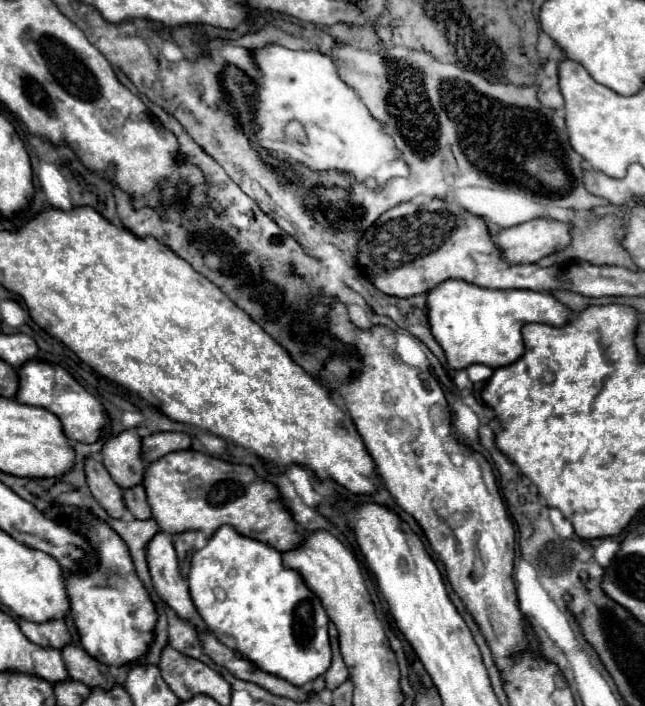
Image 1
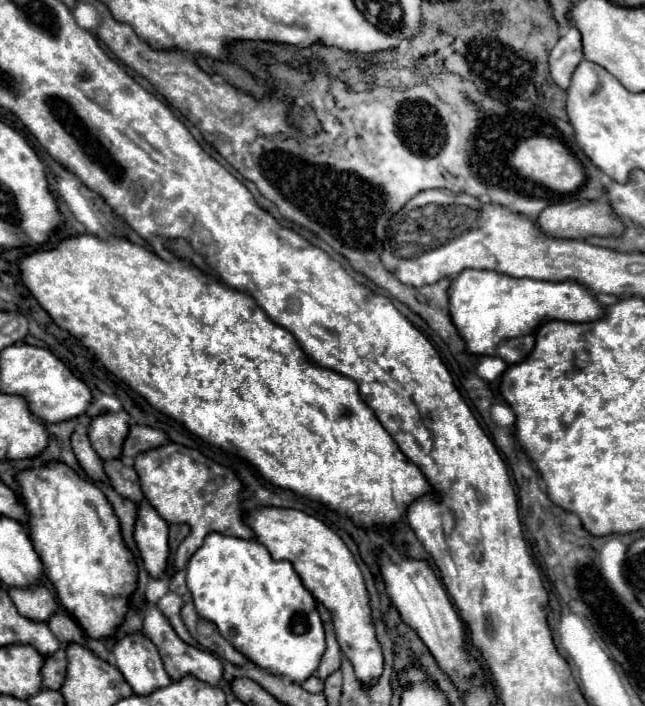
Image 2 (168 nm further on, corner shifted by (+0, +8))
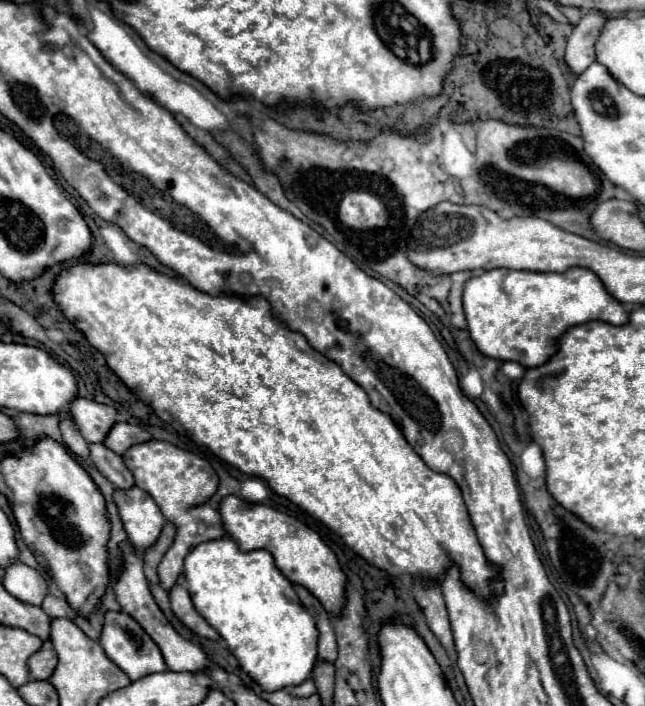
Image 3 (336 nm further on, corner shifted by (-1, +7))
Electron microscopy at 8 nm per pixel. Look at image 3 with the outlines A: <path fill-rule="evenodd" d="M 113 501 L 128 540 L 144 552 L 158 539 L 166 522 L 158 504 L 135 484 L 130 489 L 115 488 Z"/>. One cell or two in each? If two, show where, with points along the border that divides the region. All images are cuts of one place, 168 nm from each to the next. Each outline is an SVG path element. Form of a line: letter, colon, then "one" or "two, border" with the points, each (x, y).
A: one

